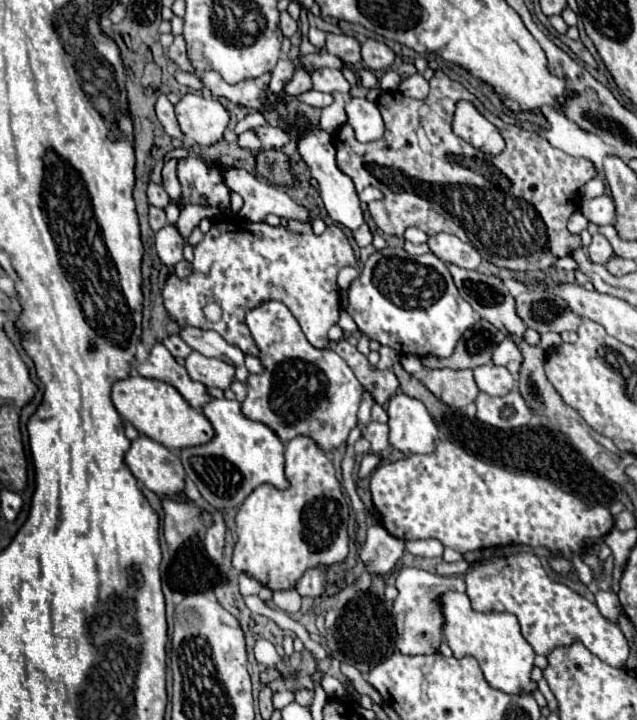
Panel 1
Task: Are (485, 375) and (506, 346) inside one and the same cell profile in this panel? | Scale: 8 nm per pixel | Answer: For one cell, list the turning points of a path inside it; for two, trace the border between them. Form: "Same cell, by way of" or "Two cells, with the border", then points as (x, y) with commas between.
Two cells, with the border (492, 362), (495, 365), (502, 366), (502, 368), (507, 368), (512, 374), (516, 376)

